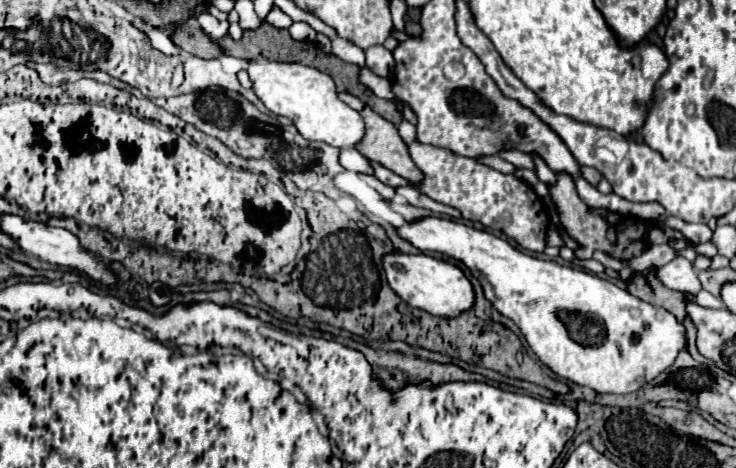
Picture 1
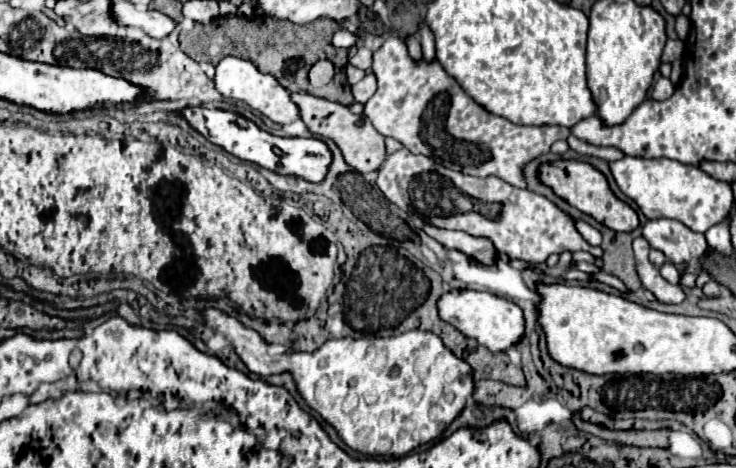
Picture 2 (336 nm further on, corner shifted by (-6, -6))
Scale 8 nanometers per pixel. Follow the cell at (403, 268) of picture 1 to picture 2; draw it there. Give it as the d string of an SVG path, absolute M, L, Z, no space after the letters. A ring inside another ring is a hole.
M470 288L444 292L438 298L438 314L444 322L452 324L468 338L478 340L482 346L486 346L492 352L508 350L524 334L524 316L522 316L520 306L516 306L514 302L510 302L506 298L494 296L490 292L478 292L478 290L470 290Z

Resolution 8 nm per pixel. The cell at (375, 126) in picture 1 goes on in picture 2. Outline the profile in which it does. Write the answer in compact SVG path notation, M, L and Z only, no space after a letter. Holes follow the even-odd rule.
M296 92L292 94L292 100L298 104L302 120L306 122L308 130L312 134L330 138L342 152L344 160L348 166L352 166L354 170L366 174L366 172L374 172L382 168L382 162L386 160L386 144L384 144L384 136L376 132L376 128L372 126L372 122L366 116L356 116L348 110L348 106L338 104L338 102L330 102L326 98L318 98L312 94L304 94L304 92Z

